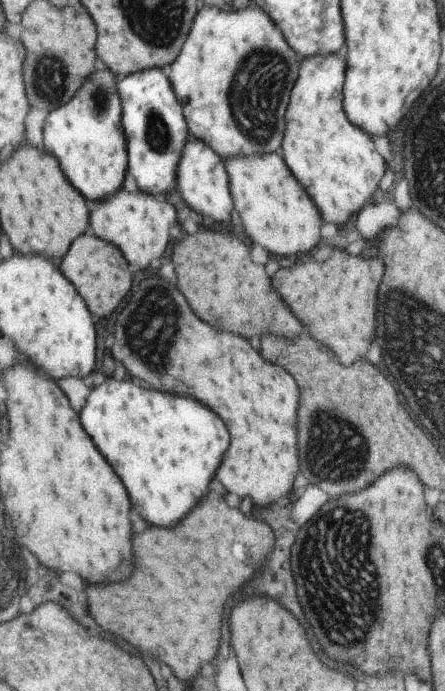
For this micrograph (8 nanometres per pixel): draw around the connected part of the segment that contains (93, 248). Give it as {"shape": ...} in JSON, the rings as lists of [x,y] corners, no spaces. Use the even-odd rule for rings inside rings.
{"shape":[[[88,234],[76,240],[70,256],[64,258],[64,272],[68,272],[68,278],[72,278],[76,288],[84,292],[84,298],[88,300],[88,304],[92,304],[92,312],[96,312],[100,318],[112,316],[134,288],[132,270],[122,250]]]}

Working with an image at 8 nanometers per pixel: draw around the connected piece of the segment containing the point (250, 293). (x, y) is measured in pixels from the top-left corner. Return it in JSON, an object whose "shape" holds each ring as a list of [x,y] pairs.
{"shape":[[[202,230],[200,234],[188,236],[182,244],[178,244],[174,260],[180,274],[180,288],[184,288],[184,294],[188,296],[188,300],[192,300],[192,308],[196,308],[196,312],[204,316],[204,320],[216,324],[216,328],[220,328],[222,332],[236,332],[238,336],[244,336],[248,340],[266,332],[272,332],[274,336],[283,339],[287,336],[294,338],[300,332],[300,336],[305,334],[304,324],[298,322],[298,318],[286,308],[281,296],[272,290],[273,286],[266,276],[264,266],[250,260],[250,246],[238,242],[232,236],[234,232],[228,232],[228,236],[224,236],[212,234],[212,230]]]}

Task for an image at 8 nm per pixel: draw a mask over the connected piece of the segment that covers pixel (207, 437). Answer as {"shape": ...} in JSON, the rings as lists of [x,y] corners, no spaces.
{"shape":[[[110,378],[106,384],[94,390],[82,416],[88,432],[96,436],[96,444],[104,448],[104,456],[108,456],[108,460],[120,468],[120,476],[124,476],[124,484],[128,484],[128,490],[132,492],[134,506],[144,518],[148,518],[150,524],[162,528],[174,528],[180,524],[210,494],[212,478],[220,468],[230,442],[224,422],[202,402],[156,392],[136,382],[116,378]]]}

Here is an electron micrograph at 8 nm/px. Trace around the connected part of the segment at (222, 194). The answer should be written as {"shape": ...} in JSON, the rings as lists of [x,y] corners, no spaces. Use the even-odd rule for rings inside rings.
{"shape":[[[191,137],[185,148],[183,159],[179,168],[179,190],[188,206],[200,212],[206,218],[212,218],[214,222],[228,226],[230,216],[234,212],[230,187],[230,174],[226,166],[222,166],[222,158],[214,152],[213,148],[200,138]]]}

